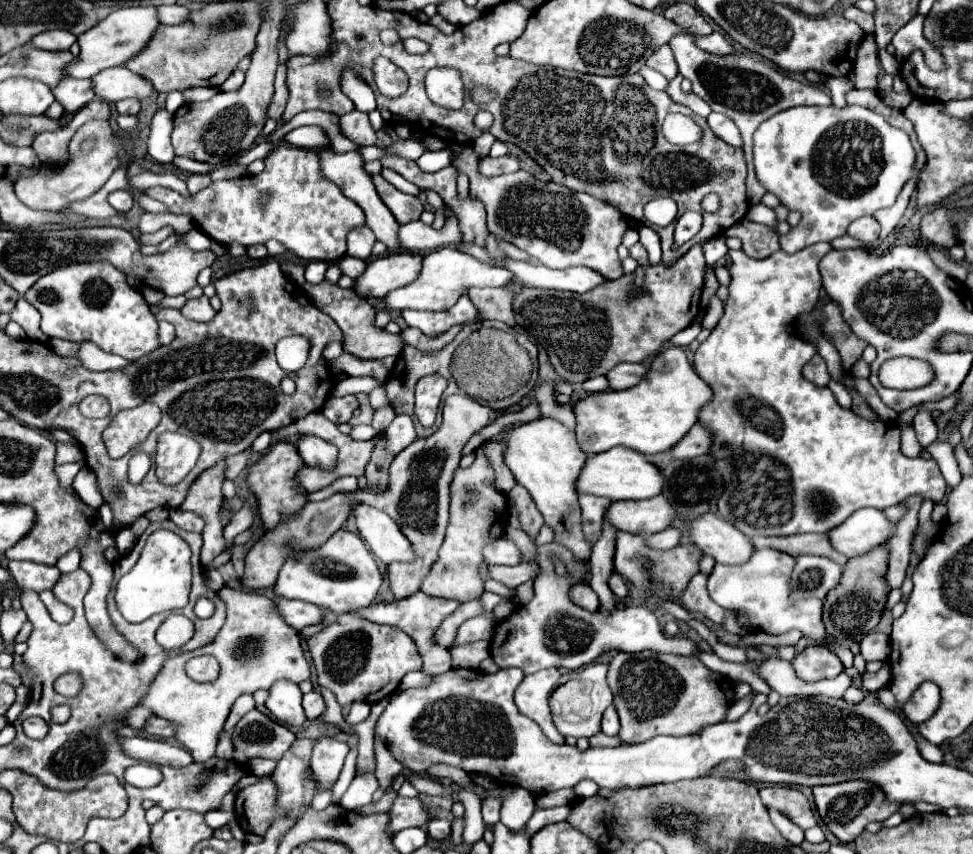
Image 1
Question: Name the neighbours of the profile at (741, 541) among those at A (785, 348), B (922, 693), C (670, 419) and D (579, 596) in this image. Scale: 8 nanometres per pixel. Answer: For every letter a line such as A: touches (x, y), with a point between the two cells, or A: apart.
A: touches (733, 525)
B: apart
C: apart
D: apart

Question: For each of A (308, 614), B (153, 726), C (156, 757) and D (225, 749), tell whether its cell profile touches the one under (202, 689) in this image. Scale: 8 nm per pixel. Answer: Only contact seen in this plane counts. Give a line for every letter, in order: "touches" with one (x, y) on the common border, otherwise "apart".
A: touches (283, 619)
B: touches (168, 721)
C: touches (185, 748)
D: touches (217, 742)

